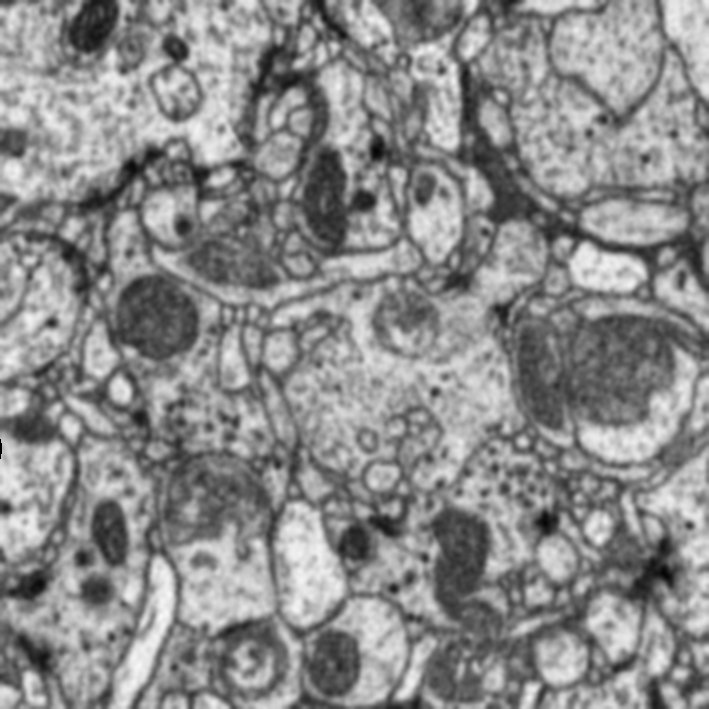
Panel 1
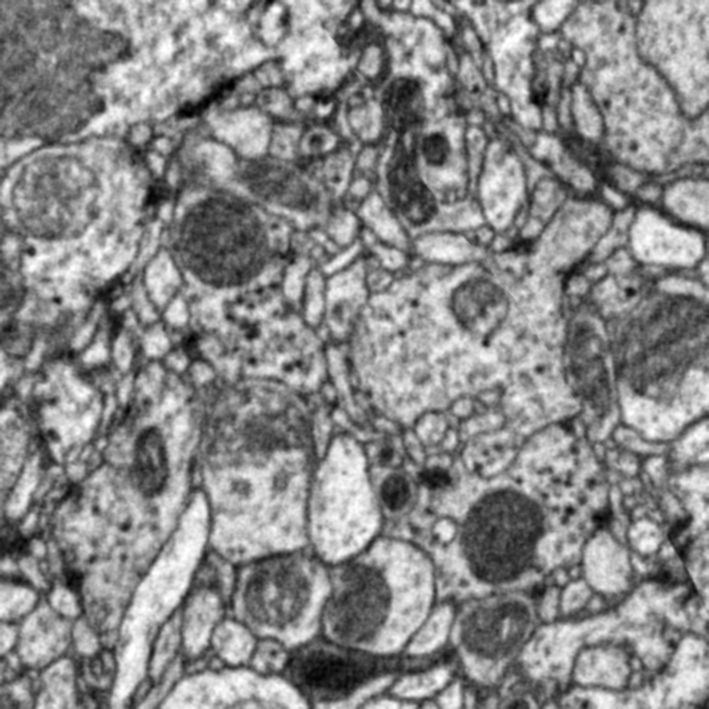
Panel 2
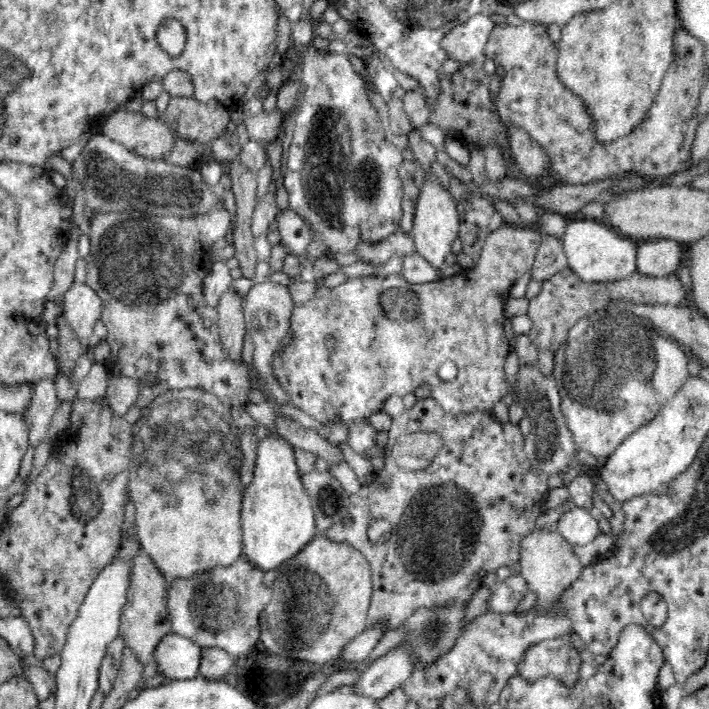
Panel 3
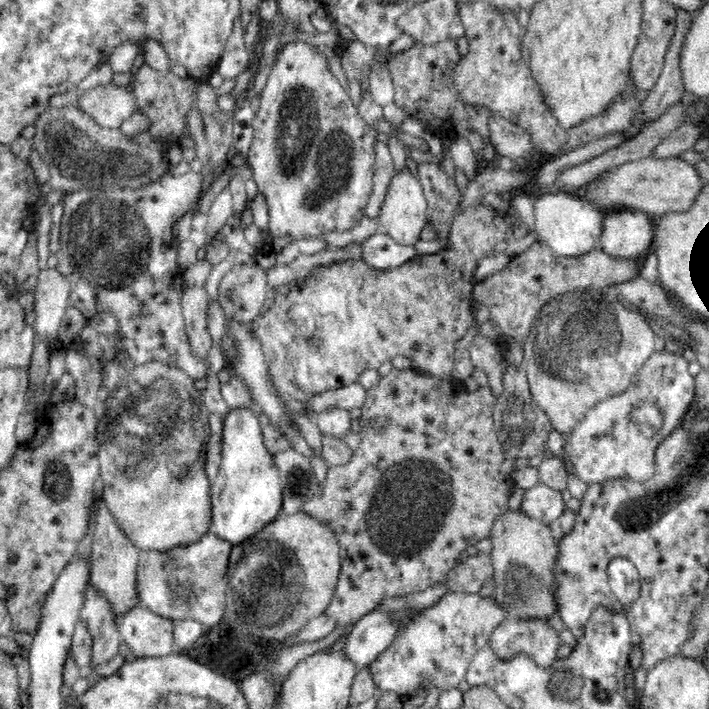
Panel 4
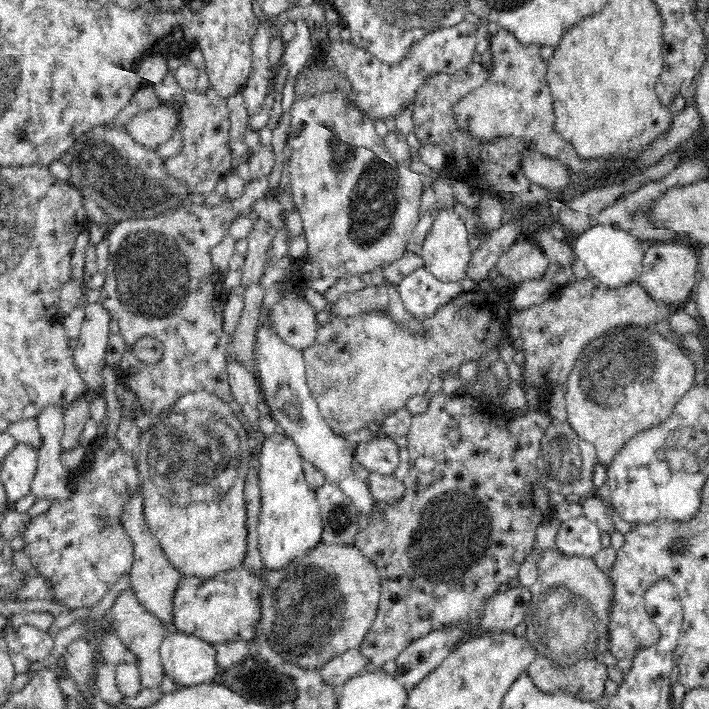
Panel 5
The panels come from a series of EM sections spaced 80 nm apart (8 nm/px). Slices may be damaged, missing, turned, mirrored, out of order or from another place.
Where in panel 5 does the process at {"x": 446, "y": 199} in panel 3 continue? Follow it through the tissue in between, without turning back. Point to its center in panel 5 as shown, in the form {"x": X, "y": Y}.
{"x": 445, "y": 253}

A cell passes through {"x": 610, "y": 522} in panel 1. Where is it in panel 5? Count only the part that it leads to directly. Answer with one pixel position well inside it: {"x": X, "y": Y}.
{"x": 578, "y": 538}

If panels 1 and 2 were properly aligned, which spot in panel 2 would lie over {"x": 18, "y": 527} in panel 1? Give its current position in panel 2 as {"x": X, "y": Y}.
{"x": 61, "y": 432}

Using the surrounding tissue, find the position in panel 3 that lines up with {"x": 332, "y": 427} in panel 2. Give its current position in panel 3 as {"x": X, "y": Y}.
{"x": 260, "y": 435}

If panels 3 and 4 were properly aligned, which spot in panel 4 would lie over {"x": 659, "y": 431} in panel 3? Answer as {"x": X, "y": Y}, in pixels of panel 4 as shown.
{"x": 628, "y": 404}

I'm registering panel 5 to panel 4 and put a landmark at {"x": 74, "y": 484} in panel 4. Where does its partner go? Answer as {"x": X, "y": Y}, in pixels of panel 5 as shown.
{"x": 115, "y": 511}

